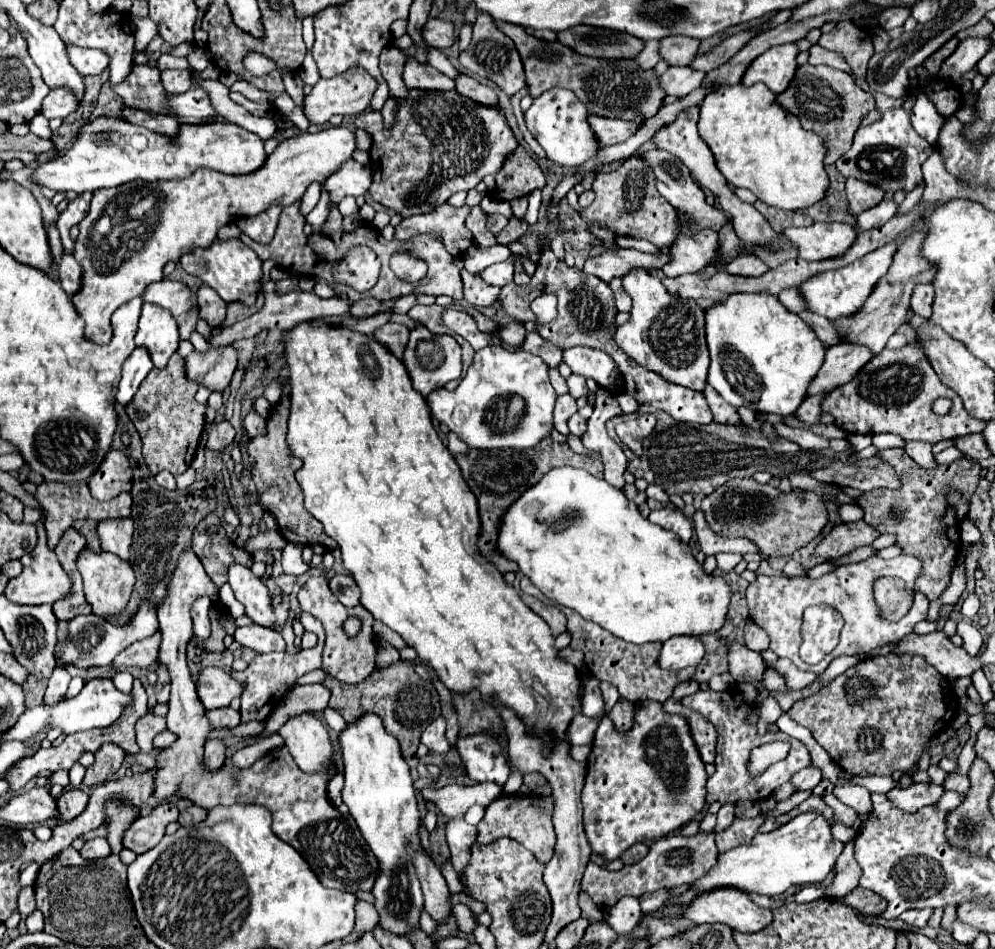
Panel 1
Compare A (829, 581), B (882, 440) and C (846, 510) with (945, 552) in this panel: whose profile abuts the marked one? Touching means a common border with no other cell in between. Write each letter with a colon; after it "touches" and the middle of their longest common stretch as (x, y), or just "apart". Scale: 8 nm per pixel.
A: touches (918, 576)
B: touches (890, 448)
C: touches (860, 507)

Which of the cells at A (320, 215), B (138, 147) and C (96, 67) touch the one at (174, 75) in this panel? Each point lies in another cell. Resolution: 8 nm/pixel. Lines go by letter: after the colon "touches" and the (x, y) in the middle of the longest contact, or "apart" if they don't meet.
A: apart
B: apart
C: apart

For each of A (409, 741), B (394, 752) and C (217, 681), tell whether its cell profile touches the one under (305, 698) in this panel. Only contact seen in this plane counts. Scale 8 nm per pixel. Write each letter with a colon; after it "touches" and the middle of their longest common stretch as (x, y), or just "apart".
A: touches (329, 692)
B: apart
C: apart

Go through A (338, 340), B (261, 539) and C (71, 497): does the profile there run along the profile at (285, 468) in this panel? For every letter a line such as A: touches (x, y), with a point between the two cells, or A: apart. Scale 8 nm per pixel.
A: touches (299, 483)
B: touches (281, 535)
C: apart

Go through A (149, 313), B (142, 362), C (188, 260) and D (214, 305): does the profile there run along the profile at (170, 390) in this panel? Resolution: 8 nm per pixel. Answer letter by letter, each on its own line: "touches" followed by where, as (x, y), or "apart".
A: touches (167, 362)
B: touches (140, 386)
C: apart
D: apart

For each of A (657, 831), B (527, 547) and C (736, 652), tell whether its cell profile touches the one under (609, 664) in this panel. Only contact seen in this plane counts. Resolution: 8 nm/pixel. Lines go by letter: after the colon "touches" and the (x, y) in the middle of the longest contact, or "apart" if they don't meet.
A: touches (648, 700)
B: touches (610, 632)
C: apart

